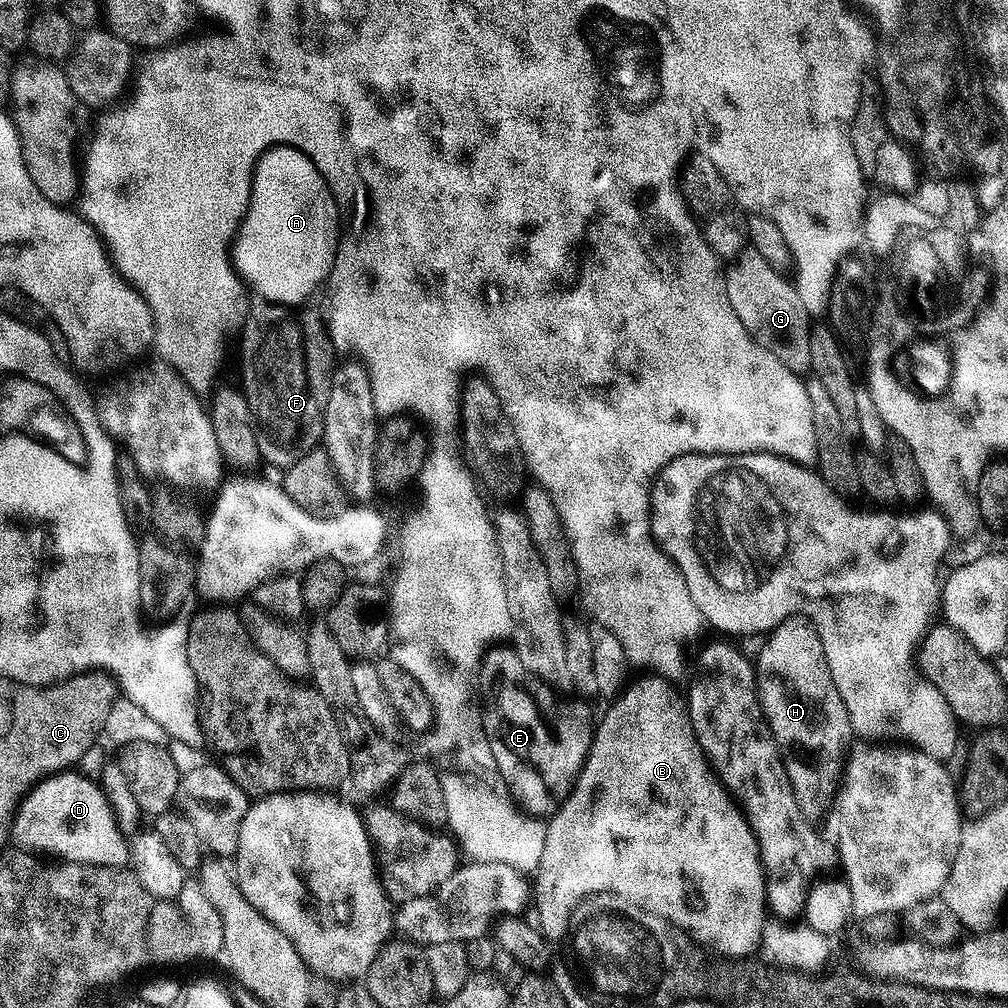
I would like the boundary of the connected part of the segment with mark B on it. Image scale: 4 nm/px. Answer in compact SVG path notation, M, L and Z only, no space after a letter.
M655 674L641 675L641 680L633 679L598 720L592 733L592 745L586 762L576 779L572 793L564 799L560 809L546 824L546 846L542 848L542 862L537 866L534 879L534 908L536 904L535 923L545 938L552 936L567 937L574 920L576 907L580 900L592 896L595 892L613 892L613 897L626 898L627 903L637 908L646 908L649 912L666 918L673 928L681 928L697 944L725 958L748 958L760 947L760 935L766 923L766 897L764 894L764 869L760 865L760 849L756 845L748 820L740 811L739 804L728 795L720 780L712 771L712 766L700 748L698 738L692 729L688 717L687 703L675 692L673 685L662 676Z

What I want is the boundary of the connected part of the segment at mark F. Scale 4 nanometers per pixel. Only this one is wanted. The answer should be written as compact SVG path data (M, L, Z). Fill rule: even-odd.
M256 302L247 309L238 333L244 359L242 391L250 406L260 459L279 470L317 451L323 441L324 411L334 371L334 345L321 313L300 311L304 310Z

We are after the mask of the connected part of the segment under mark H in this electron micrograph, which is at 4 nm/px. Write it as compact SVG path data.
M791 616L767 633L763 640L760 657L755 657L754 660L756 696L760 699L760 709L764 712L764 723L768 725L772 739L780 747L780 757L784 759L794 798L802 814L809 821L816 822L816 819L819 821L828 812L841 785L846 757L854 740L850 718L838 694L838 686L834 686L834 678L830 678L826 650L822 650L822 638L818 638L818 630L812 625L812 621L804 616Z

